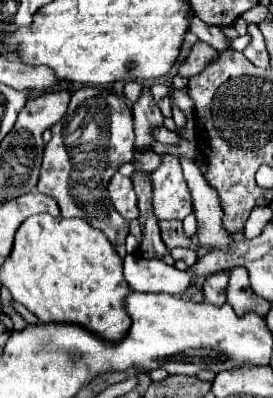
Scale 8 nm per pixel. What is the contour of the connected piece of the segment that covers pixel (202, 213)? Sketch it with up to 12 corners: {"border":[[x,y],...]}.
{"border":[[181,158],[199,244],[227,248],[219,196],[195,160]]}

